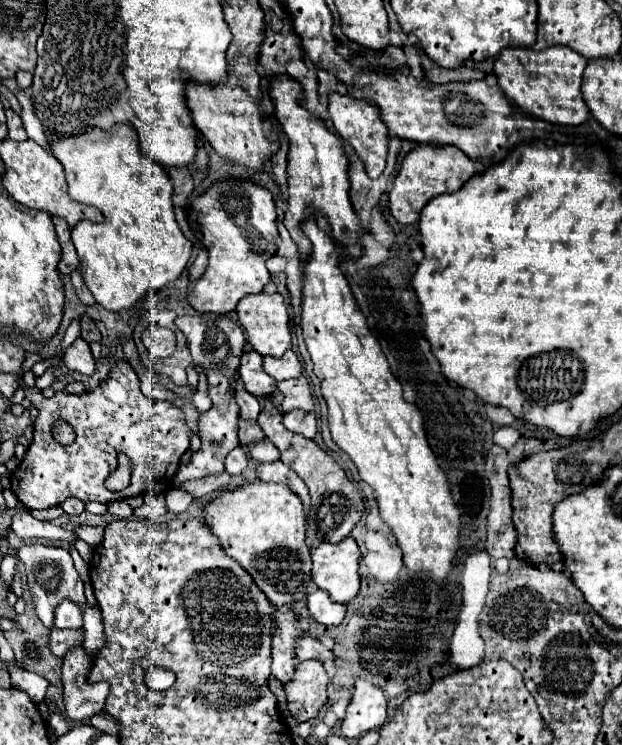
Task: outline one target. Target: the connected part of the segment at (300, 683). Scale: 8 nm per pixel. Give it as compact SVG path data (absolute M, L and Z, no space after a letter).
M306 660L296 666L294 678L284 684L288 710L298 722L306 722L318 716L326 704L326 686L330 678L318 660Z

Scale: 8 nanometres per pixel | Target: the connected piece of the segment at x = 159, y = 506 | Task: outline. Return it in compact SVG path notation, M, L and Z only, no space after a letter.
M146 496L146 502L140 510L134 510L138 518L148 518L148 520L158 520L162 514L166 514L166 504L164 496Z

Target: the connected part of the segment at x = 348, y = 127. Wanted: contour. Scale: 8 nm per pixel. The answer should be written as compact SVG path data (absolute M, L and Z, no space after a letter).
M330 94L328 96L328 112L334 130L356 150L358 158L366 164L366 172L370 178L378 178L386 166L386 154L388 154L388 128L380 118L380 110L376 104L368 100L358 100L352 96L342 94Z

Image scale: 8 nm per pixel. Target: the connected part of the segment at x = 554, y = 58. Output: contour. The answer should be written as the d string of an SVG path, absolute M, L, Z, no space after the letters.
M550 46L542 52L534 52L532 48L504 48L494 62L494 74L498 78L500 90L524 114L552 124L578 126L590 118L588 106L584 104L580 92L586 64L588 60L584 60L584 56L560 46Z

